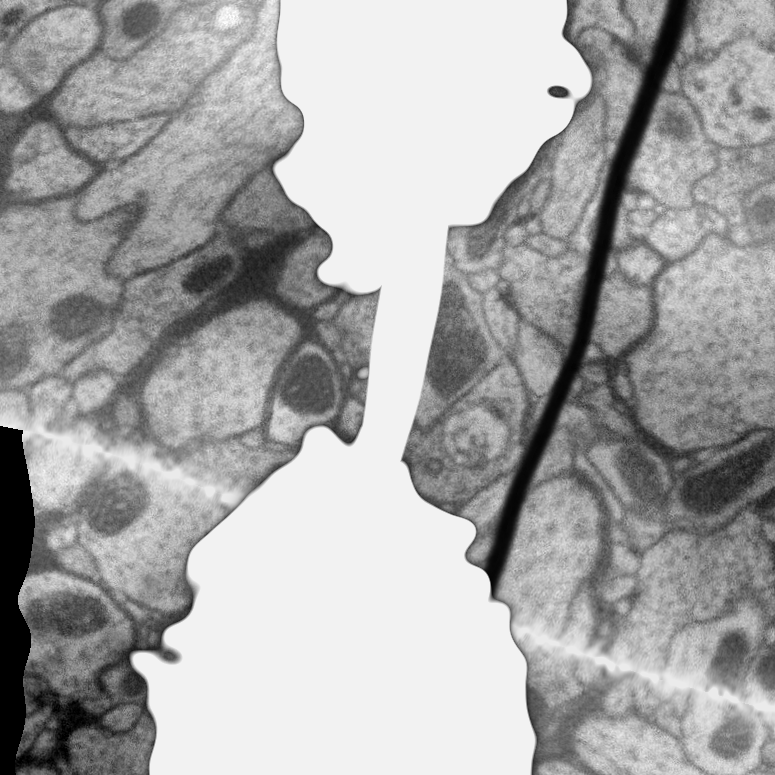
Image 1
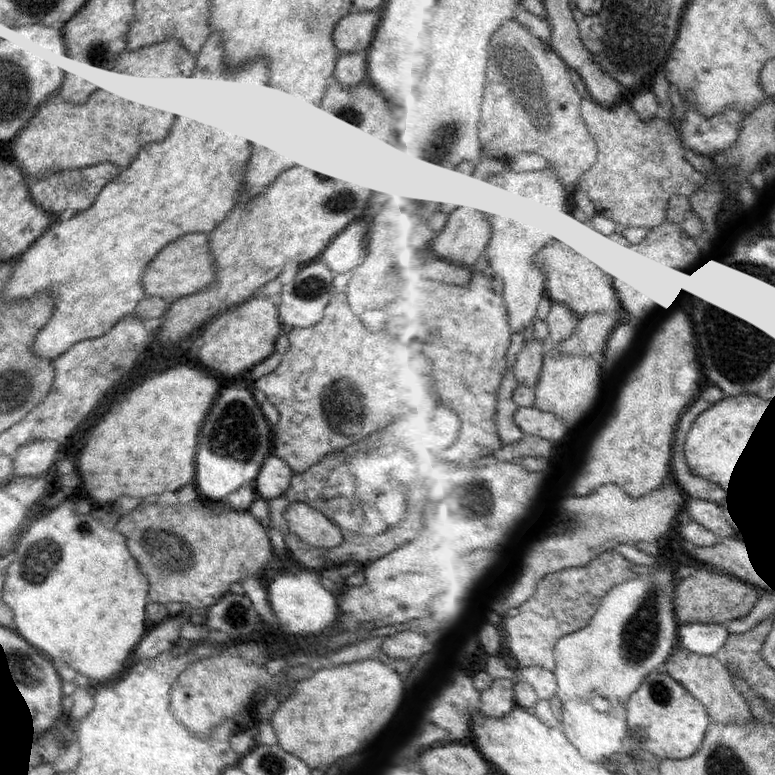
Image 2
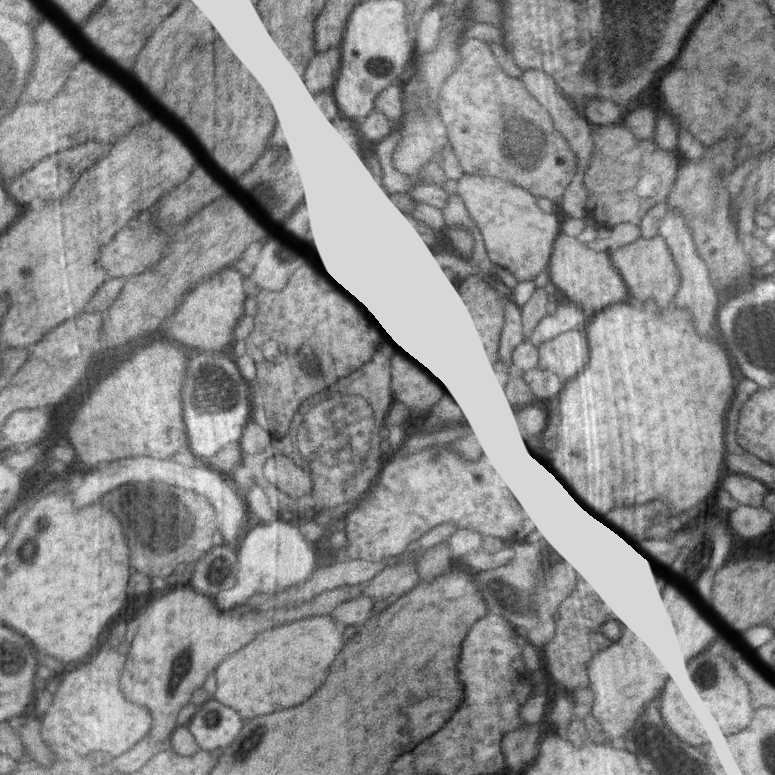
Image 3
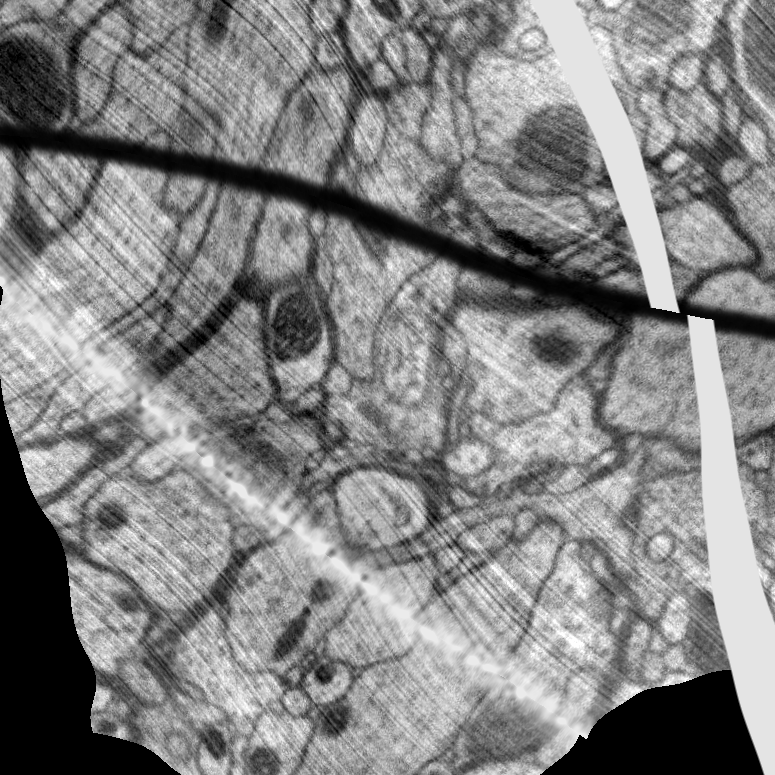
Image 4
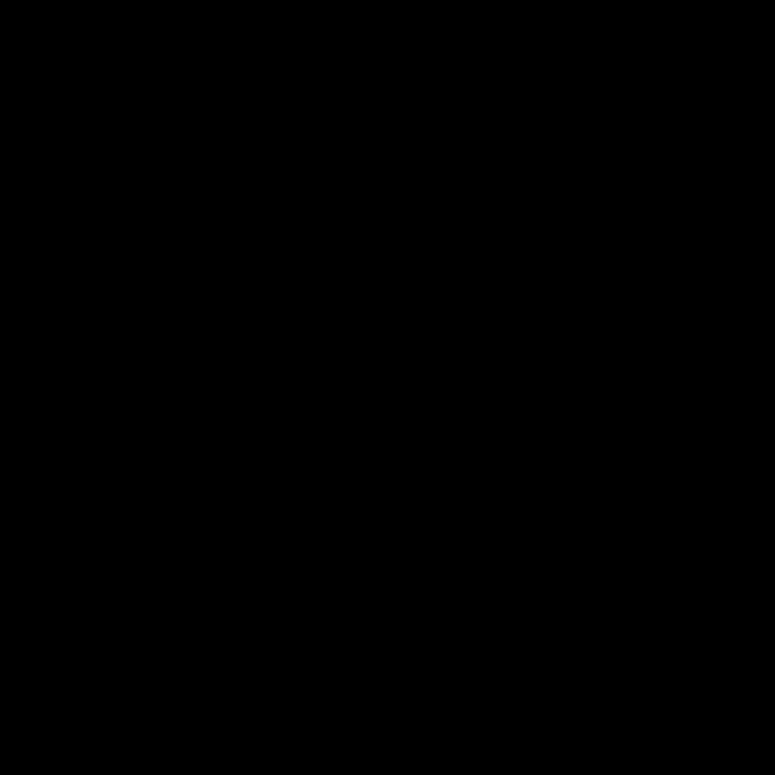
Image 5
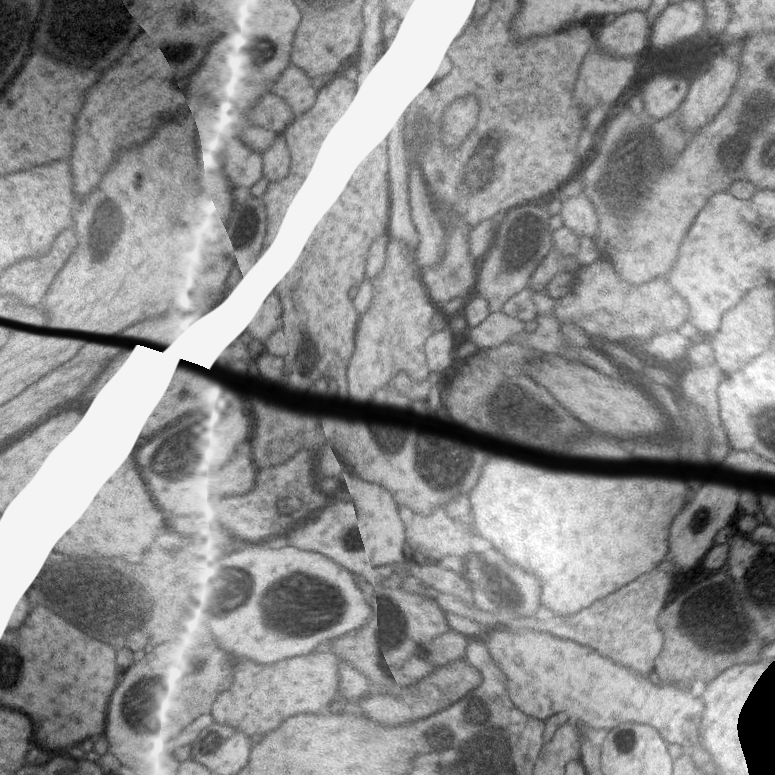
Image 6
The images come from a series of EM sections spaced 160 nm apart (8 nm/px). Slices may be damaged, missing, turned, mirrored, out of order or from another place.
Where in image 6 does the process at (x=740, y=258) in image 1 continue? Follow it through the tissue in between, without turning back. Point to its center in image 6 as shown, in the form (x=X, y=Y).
(x=586, y=507)

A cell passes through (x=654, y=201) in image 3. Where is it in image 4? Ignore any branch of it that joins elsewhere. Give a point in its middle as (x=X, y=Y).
(x=700, y=121)

